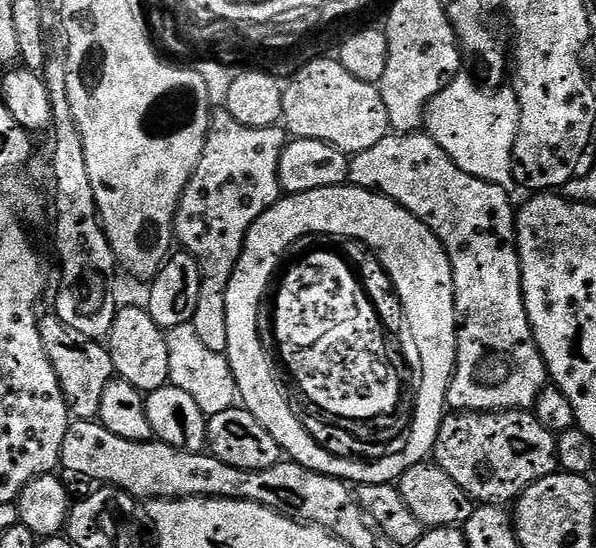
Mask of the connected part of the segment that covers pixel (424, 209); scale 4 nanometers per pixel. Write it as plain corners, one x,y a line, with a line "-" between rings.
390,133
379,141
379,145
371,145
371,149
363,149
363,153
352,156
349,160
349,183
354,187
361,187
364,191
375,191
386,195
393,203
398,203
407,209
421,223
426,223
433,230
433,236
445,247
447,257
451,261
453,270
453,292
455,293
455,309
457,310
457,368
449,386
448,406
454,412
458,411
524,411
536,408
537,398
541,390
547,386
547,372
545,362
537,348
533,330
527,317
527,309
523,301
523,285
521,284
521,262
517,256
517,217
515,203
511,200
510,192
504,191
499,185
491,185
482,179
471,177
471,173
463,173
447,153
443,153
441,146
427,133

